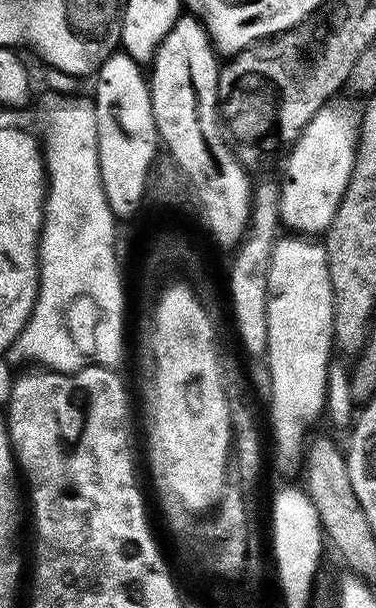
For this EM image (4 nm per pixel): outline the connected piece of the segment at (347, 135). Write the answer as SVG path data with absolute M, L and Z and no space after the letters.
M323 106L316 116L304 128L304 132L297 142L289 147L290 159L286 162L286 179L280 182L280 200L278 207L282 213L280 222L287 231L298 236L322 236L330 229L334 222L336 212L340 208L340 200L348 188L348 180L352 176L354 157L358 151L358 132L360 118L357 113L353 114L346 106Z

